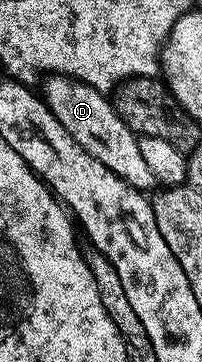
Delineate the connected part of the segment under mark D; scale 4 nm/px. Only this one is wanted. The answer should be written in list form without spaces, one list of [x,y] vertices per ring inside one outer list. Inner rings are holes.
[[[50,74],[44,81],[41,92],[49,110],[88,155],[139,191],[150,191],[148,189],[156,185],[150,168],[140,155],[138,136],[120,118],[104,91],[65,74]]]

